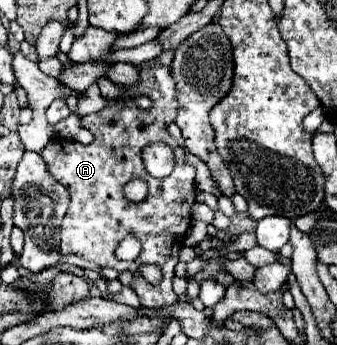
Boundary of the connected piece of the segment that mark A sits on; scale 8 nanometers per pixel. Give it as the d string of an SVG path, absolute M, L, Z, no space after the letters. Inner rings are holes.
M142 63L138 65L138 69L142 83L138 87L130 87L130 93L144 93L152 97L152 111L140 111L130 101L110 101L110 105L100 113L82 117L82 125L90 129L94 135L94 141L90 145L56 137L42 149L42 157L54 179L60 181L70 193L70 207L60 227L62 255L78 255L100 267L132 271L134 281L130 287L138 293L140 303L158 309L174 305L178 301L178 295L172 291L172 277L174 267L178 263L178 251L182 247L184 233L192 219L190 209L194 205L196 187L194 169L184 163L184 151L180 149L176 139L170 137L170 133L166 131L166 125L176 119L176 89L170 69L152 63ZM156 141L172 145L176 157L174 171L162 179L152 177L142 161L144 147ZM134 177L148 183L148 197L140 203L126 201L122 193L122 187ZM124 237L136 237L142 243L142 251L134 261L120 261L116 257L116 247ZM142 263L160 265L164 277L158 285L150 285L138 273L138 267Z

